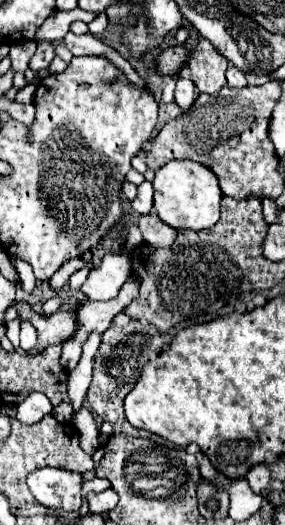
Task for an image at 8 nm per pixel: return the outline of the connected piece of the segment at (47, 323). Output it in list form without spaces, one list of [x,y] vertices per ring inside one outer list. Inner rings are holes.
[[[26,309],[26,311],[22,311],[20,317],[30,321],[38,329],[38,341],[32,349],[26,351],[28,355],[40,355],[48,345],[64,343],[78,329],[76,311],[70,311],[70,313],[68,311],[58,311],[50,317],[40,317],[32,309]]]

